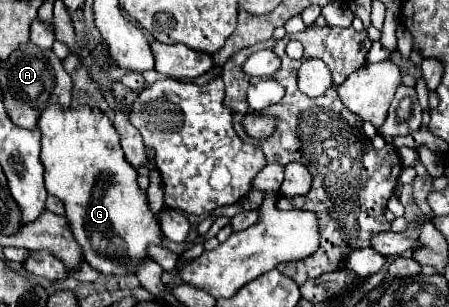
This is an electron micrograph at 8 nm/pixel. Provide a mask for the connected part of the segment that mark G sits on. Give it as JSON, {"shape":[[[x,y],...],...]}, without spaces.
{"shape":[[[57,103],[49,105],[39,115],[37,129],[41,133],[41,163],[45,167],[45,187],[51,195],[59,197],[65,203],[65,217],[71,223],[71,231],[77,243],[83,247],[85,261],[105,275],[133,273],[141,257],[147,255],[147,245],[161,245],[163,233],[159,217],[149,209],[145,191],[141,191],[137,185],[137,171],[125,161],[123,149],[119,145],[119,133],[111,125],[109,117],[97,107],[61,107]]]}

